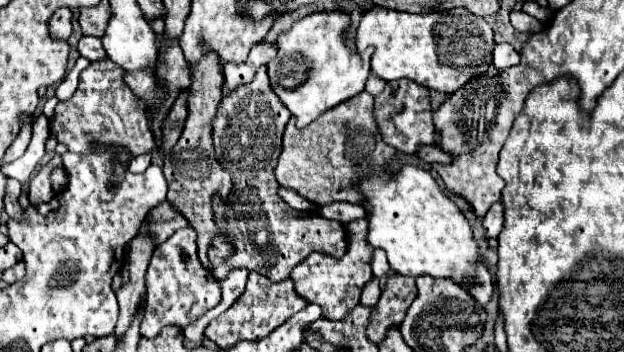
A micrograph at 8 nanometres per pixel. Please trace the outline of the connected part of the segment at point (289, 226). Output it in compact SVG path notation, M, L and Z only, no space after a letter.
M265 65L257 69L253 81L227 93L217 107L213 119L213 147L217 161L233 177L233 189L227 205L217 205L219 235L209 249L209 259L213 261L211 273L215 279L223 279L235 267L245 267L263 273L271 281L283 281L293 267L313 251L337 259L347 251L345 229L339 221L323 219L313 211L303 213L291 209L277 195L275 175L267 175L273 173L281 155L281 137L289 117L289 109L285 109L271 89Z

